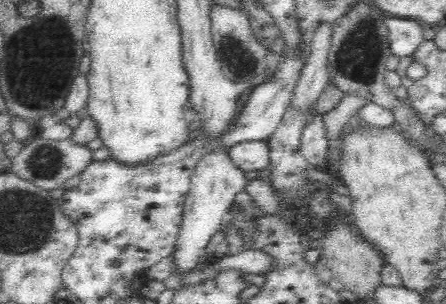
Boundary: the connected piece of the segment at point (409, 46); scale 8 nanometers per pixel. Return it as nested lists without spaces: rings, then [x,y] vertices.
[[[391,16],[386,22],[390,29],[393,56],[409,57],[422,45],[424,26],[417,19]]]

